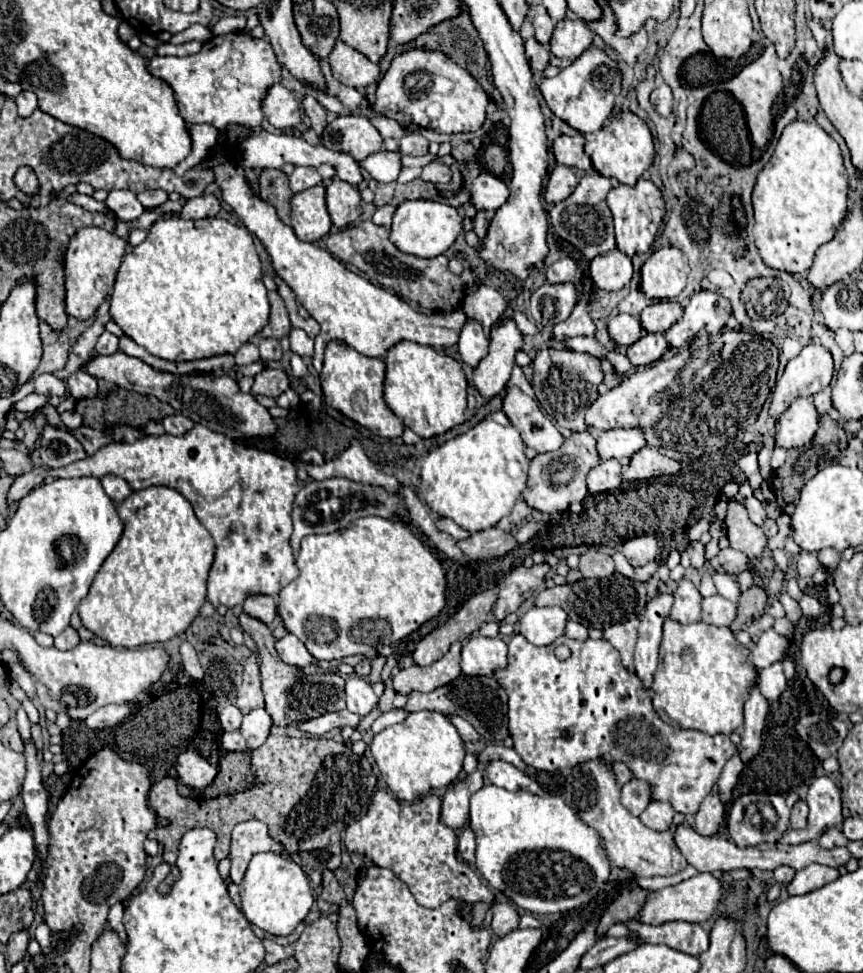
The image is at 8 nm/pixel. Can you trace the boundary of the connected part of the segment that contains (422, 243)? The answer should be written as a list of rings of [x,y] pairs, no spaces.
[[[407,200],[399,204],[399,208],[393,214],[391,242],[405,254],[417,258],[435,258],[449,250],[449,246],[455,242],[461,230],[463,230],[461,216],[453,206],[431,200]]]

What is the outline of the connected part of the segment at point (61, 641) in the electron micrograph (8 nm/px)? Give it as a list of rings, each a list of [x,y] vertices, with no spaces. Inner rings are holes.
[[[67,626],[57,638],[55,638],[55,648],[57,650],[71,650],[73,646],[77,646],[79,644],[79,636],[77,636],[77,632],[71,628],[71,626]]]

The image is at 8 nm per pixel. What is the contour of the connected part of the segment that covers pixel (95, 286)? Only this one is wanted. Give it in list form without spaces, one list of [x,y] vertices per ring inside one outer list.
[[[87,226],[75,232],[69,240],[65,252],[65,290],[67,290],[67,314],[79,320],[93,318],[99,304],[111,294],[117,270],[129,248],[127,238],[117,236],[115,232],[107,232],[97,226]]]

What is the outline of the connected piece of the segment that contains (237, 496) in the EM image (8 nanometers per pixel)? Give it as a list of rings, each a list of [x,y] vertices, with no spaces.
[[[195,424],[195,428],[181,438],[163,434],[163,436],[143,436],[137,442],[111,442],[111,444],[103,446],[101,450],[97,450],[97,454],[87,456],[85,460],[73,462],[59,470],[33,468],[29,474],[17,476],[15,482],[11,484],[9,494],[7,494],[9,506],[19,502],[35,486],[39,486],[47,474],[53,478],[79,478],[79,476],[101,478],[105,474],[115,474],[115,476],[127,480],[133,490],[143,490],[149,486],[167,486],[167,488],[181,492],[191,502],[195,516],[209,530],[209,534],[217,546],[215,562],[211,566],[209,580],[207,580],[207,588],[209,588],[207,598],[211,600],[211,604],[215,608],[221,604],[225,604],[229,608],[233,608],[235,604],[243,604],[245,596],[253,594],[253,592],[269,594],[269,596],[277,598],[277,594],[299,574],[299,570],[295,566],[293,550],[289,546],[289,536],[293,532],[291,506],[293,506],[295,494],[299,492],[293,462],[279,458],[271,452],[263,452],[263,450],[257,450],[251,446],[237,444],[237,442],[229,440],[227,436],[217,434],[201,424]]]

